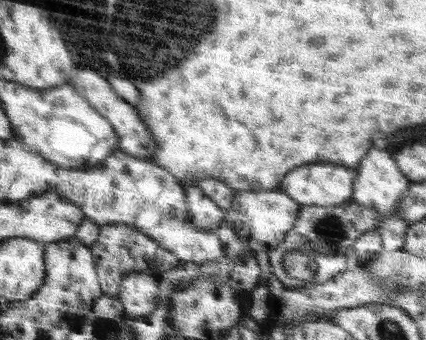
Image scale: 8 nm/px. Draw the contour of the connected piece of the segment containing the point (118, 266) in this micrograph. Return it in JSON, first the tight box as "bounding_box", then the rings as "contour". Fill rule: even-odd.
{"bounding_box":[90,224,182,298],"contour":[[[130,224],[99,225],[99,230],[100,236],[90,246],[90,250],[103,295],[118,298],[120,283],[123,282],[124,276],[131,273],[150,271],[149,274],[159,279],[164,272],[182,265],[182,261],[174,256],[172,252],[160,247],[160,244],[140,233]]]}

